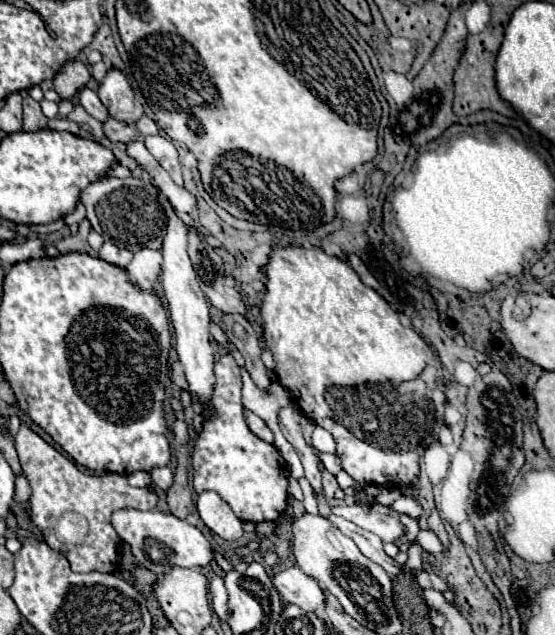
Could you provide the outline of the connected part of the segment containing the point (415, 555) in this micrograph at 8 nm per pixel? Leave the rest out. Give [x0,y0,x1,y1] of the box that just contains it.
[403,540,423,574]

